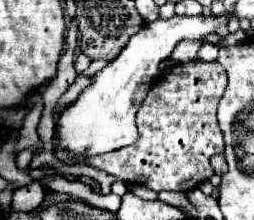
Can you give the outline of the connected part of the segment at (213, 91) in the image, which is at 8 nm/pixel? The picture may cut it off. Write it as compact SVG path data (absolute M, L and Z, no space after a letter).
M192 60L184 64L176 64L170 68L168 74L162 74L148 90L146 98L142 100L142 106L136 116L138 124L138 140L132 146L120 148L118 152L108 152L102 156L72 156L66 152L66 148L60 148L58 138L52 138L54 144L54 156L64 162L64 164L88 164L96 170L104 170L116 180L122 180L126 184L142 184L154 192L162 190L180 190L180 192L190 192L198 188L204 180L214 176L214 170L210 166L210 158L214 154L220 154L224 150L224 138L216 120L216 108L218 102L224 94L226 88L226 70L218 60L214 62L202 62L202 60Z

